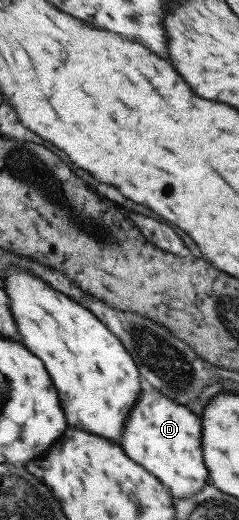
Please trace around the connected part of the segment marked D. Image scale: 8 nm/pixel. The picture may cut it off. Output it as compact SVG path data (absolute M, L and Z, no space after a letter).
M143 391L129 412L127 424L121 432L120 444L133 461L158 477L175 499L193 498L211 481L207 463L203 461L201 435L203 427L199 415L161 391Z

